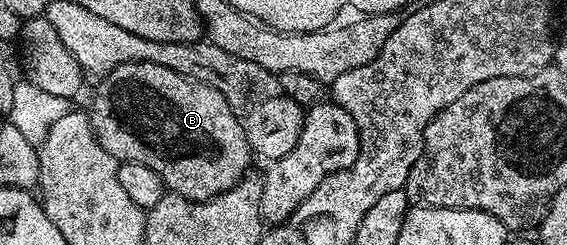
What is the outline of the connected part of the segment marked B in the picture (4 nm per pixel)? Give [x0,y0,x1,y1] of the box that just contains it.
[90,63,250,203]

